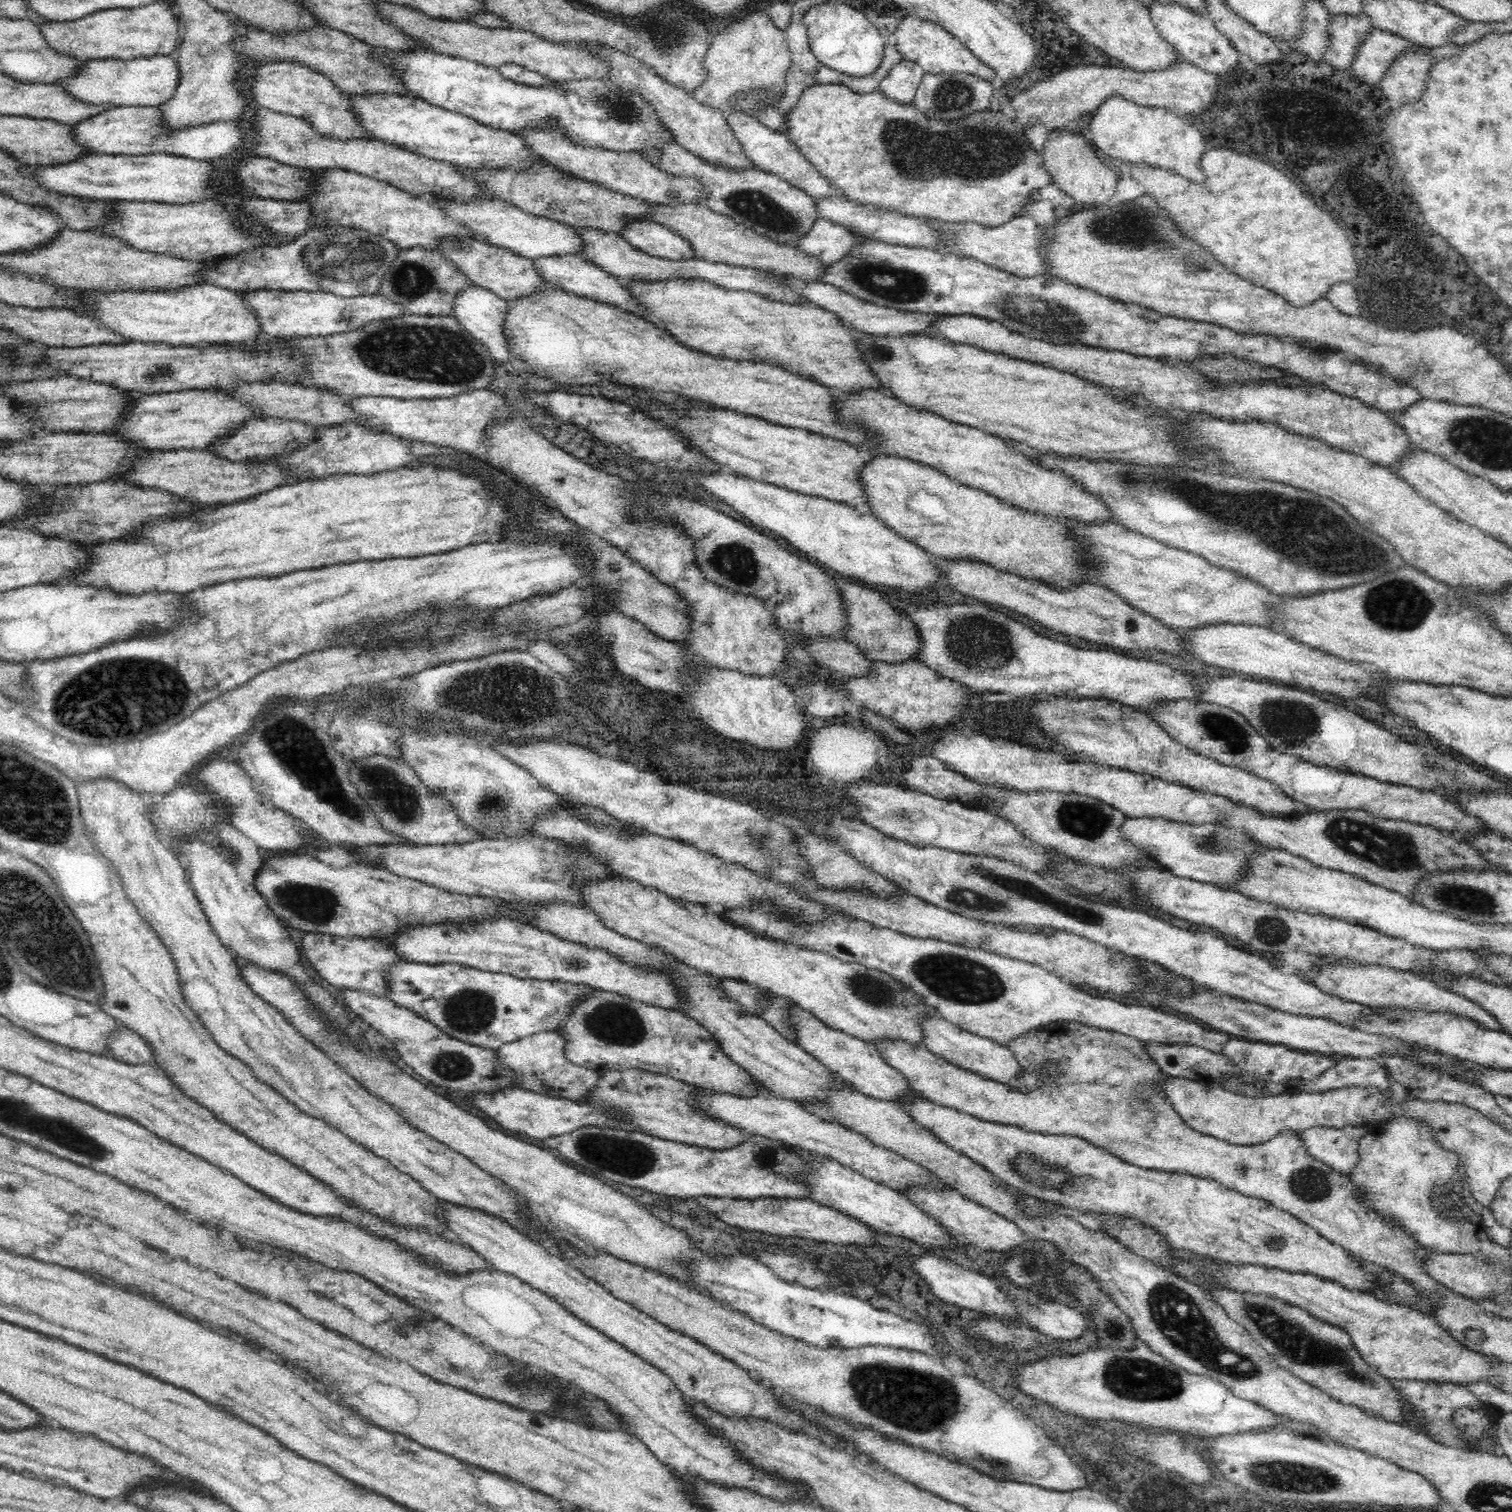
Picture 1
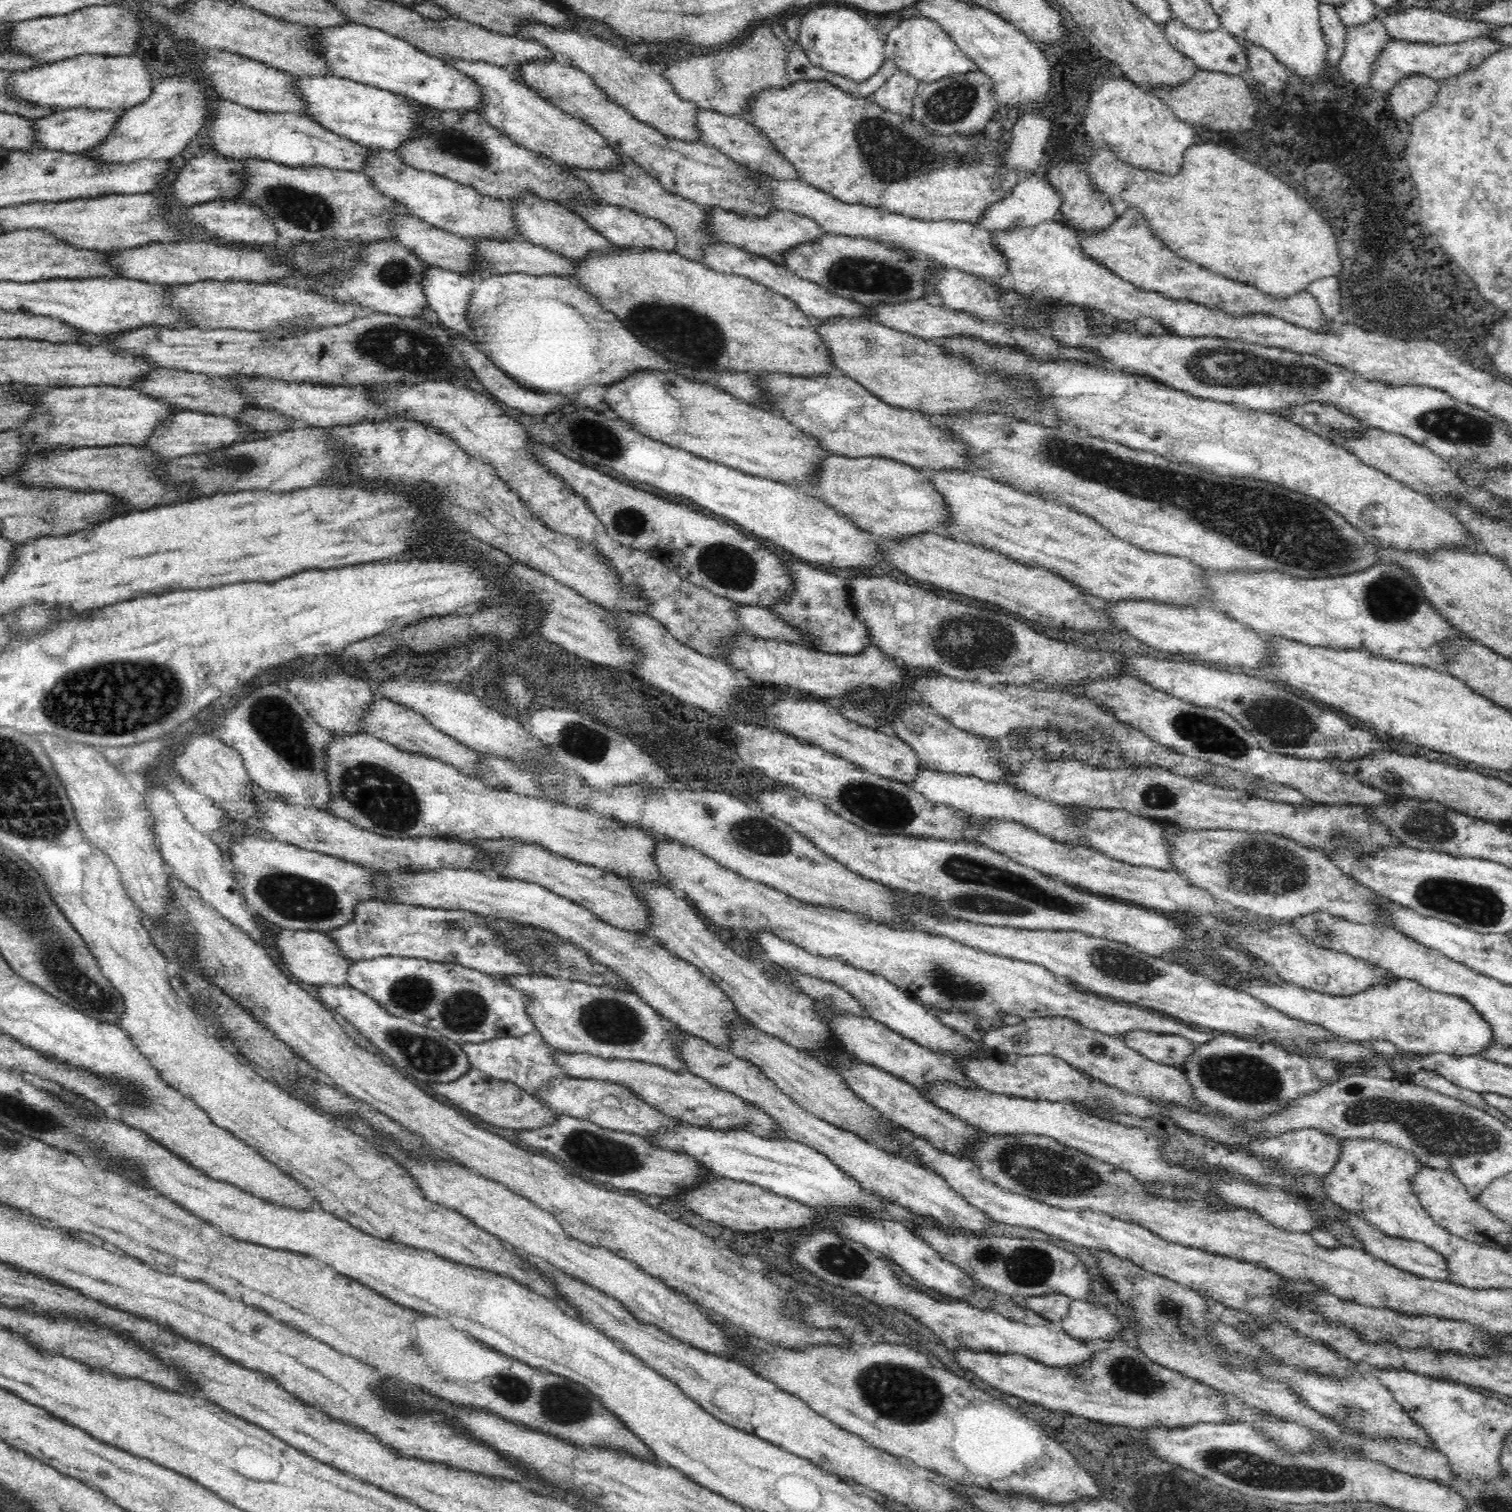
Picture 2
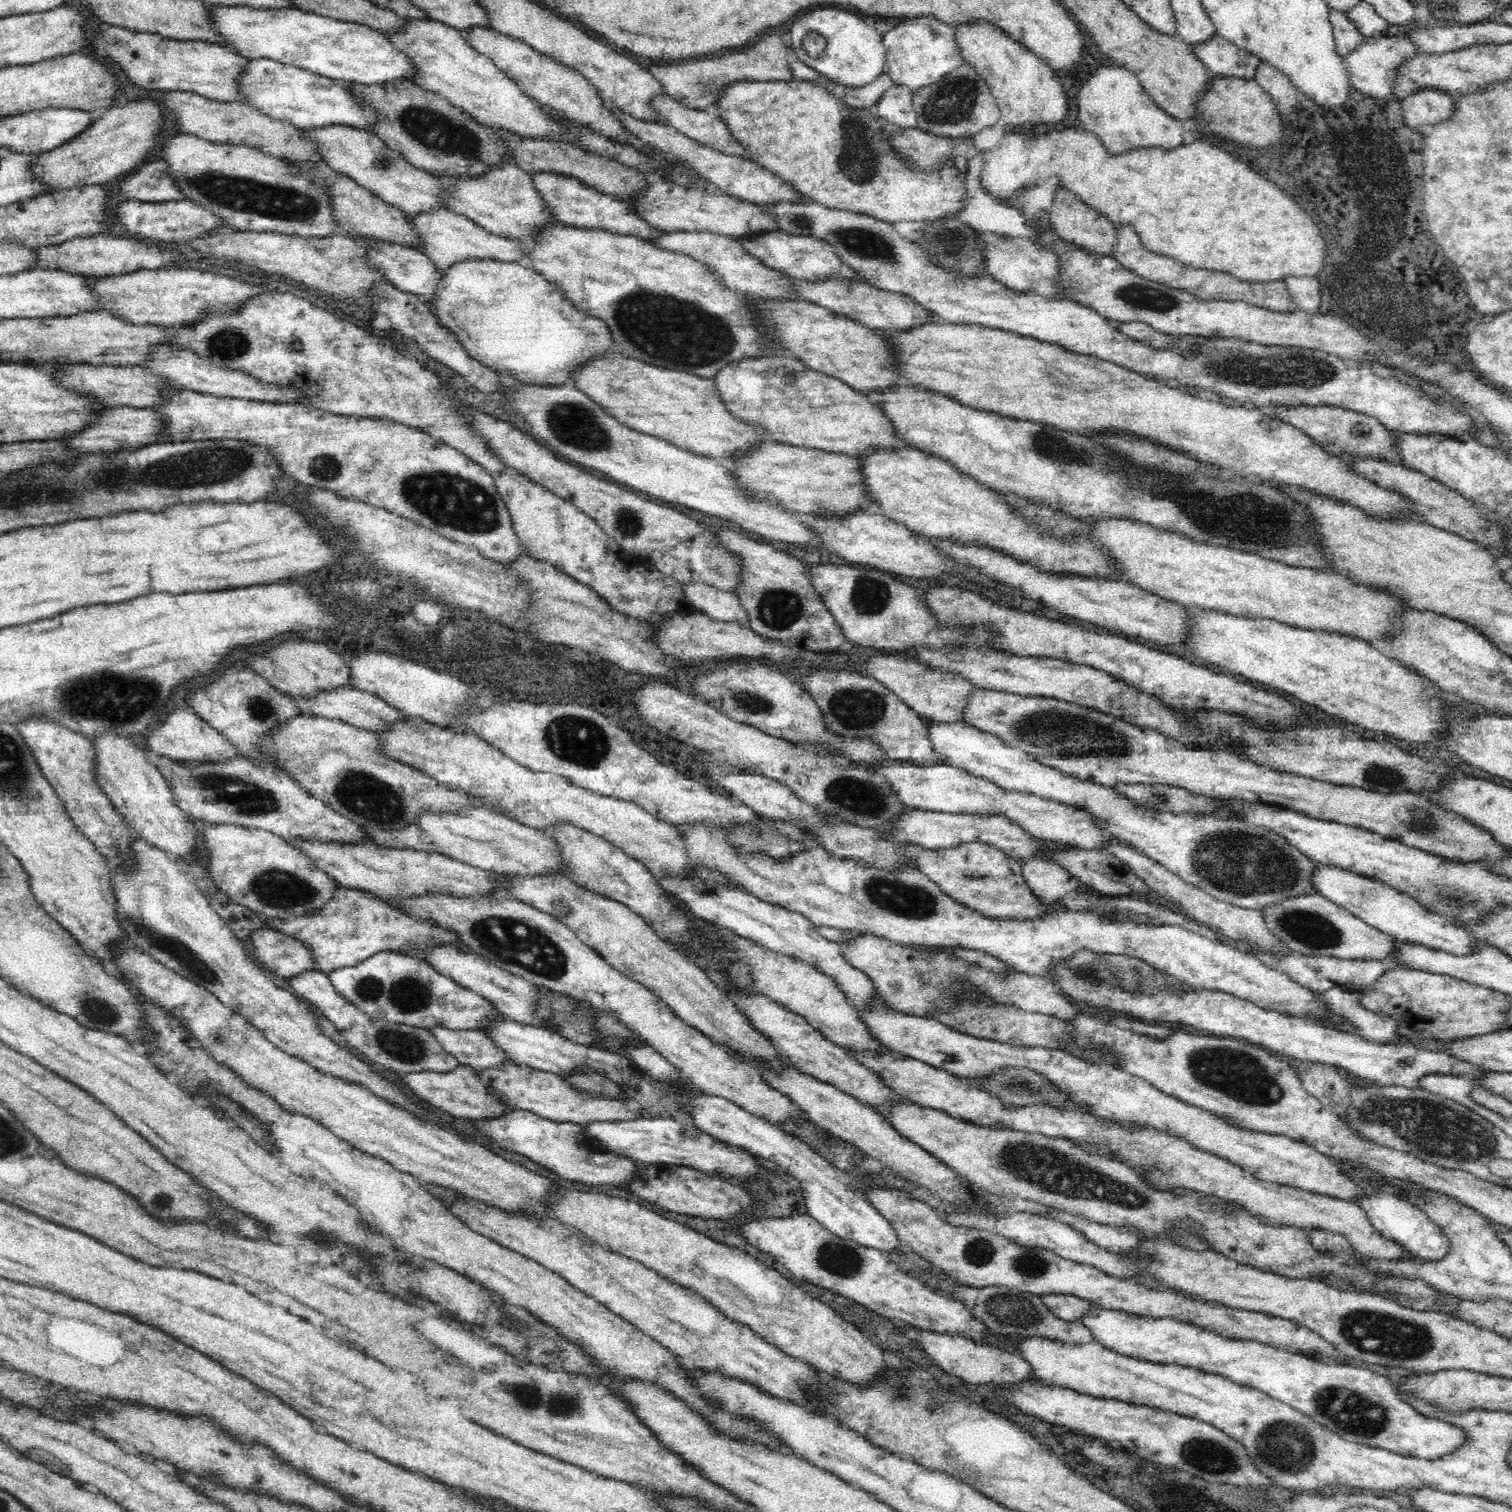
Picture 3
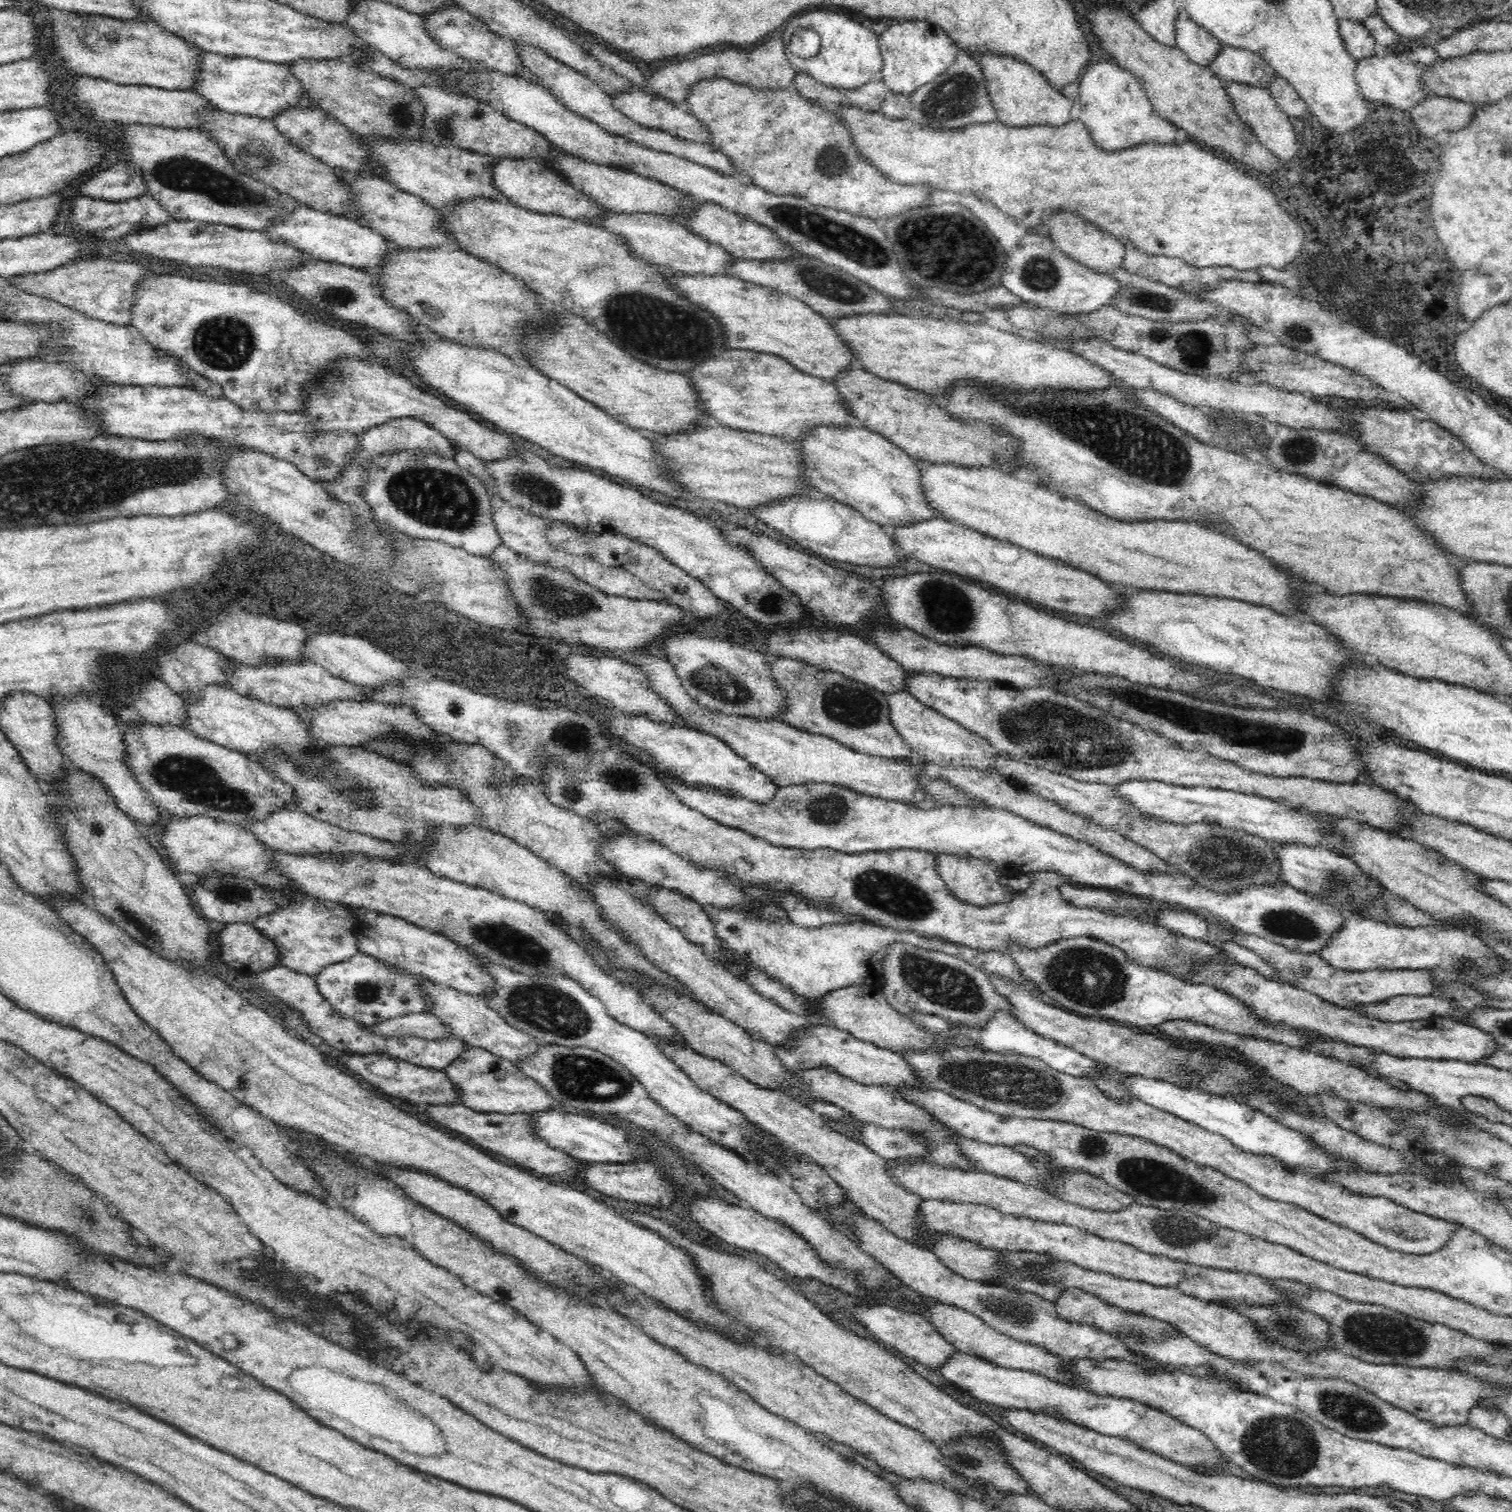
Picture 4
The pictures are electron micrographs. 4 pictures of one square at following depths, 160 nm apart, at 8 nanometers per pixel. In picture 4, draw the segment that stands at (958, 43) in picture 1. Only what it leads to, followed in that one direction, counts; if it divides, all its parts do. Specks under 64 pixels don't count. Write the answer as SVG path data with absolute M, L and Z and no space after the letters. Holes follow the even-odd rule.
M926 20L904 22L888 27L880 36L882 44L883 70L879 75L892 93L911 96L918 88L933 82L952 67L961 52L944 28L934 26Z

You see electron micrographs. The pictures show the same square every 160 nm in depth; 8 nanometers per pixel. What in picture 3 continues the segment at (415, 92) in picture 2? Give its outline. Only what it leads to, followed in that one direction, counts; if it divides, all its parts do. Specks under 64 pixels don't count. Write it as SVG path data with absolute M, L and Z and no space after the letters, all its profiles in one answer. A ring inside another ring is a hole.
M209 6L213 11L214 25L228 41L226 46L249 59L269 58L346 84L367 86L412 81L419 74L412 57L384 33L366 24L331 19L300 8L271 11Z

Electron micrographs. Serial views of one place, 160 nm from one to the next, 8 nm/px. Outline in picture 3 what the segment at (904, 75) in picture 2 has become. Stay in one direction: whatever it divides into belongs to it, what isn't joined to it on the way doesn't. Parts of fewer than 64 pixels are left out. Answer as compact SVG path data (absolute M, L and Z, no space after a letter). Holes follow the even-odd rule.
M893 84L882 94L873 111L891 127L900 130L917 128L919 117L913 107L913 92L904 84Z

